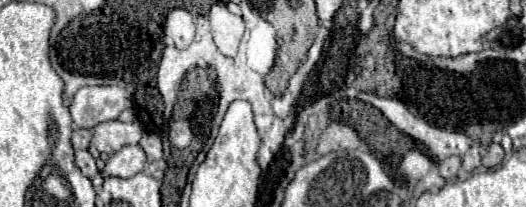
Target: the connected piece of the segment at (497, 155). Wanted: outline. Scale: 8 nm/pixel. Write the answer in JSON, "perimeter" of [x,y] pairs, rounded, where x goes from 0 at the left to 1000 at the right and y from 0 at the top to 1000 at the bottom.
{"perimeter":[[[939,686],[939,696],[932,696],[924,754],[916,763],[916,802],[920,812],[943,812],[943,802],[954,792],[954,773],[958,773],[958,725],[954,725],[951,696]]]}

